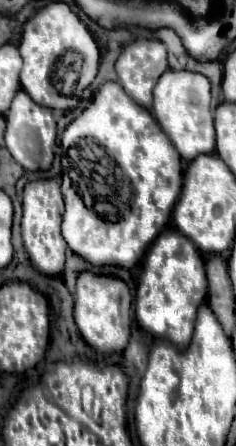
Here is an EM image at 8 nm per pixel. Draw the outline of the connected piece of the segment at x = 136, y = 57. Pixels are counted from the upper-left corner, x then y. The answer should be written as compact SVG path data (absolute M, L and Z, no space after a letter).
M157 39L127 45L115 63L123 89L145 109L151 109L153 87L167 69L167 49Z

